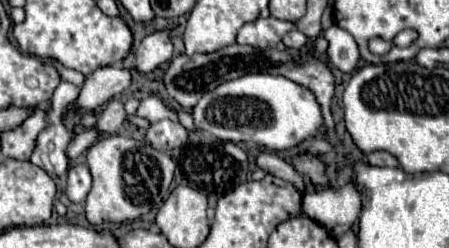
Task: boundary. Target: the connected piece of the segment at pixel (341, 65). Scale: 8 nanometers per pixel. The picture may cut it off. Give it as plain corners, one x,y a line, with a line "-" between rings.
331,25
323,37
327,39
327,57
333,67
343,73
353,73
359,67
359,49
355,39
337,25

